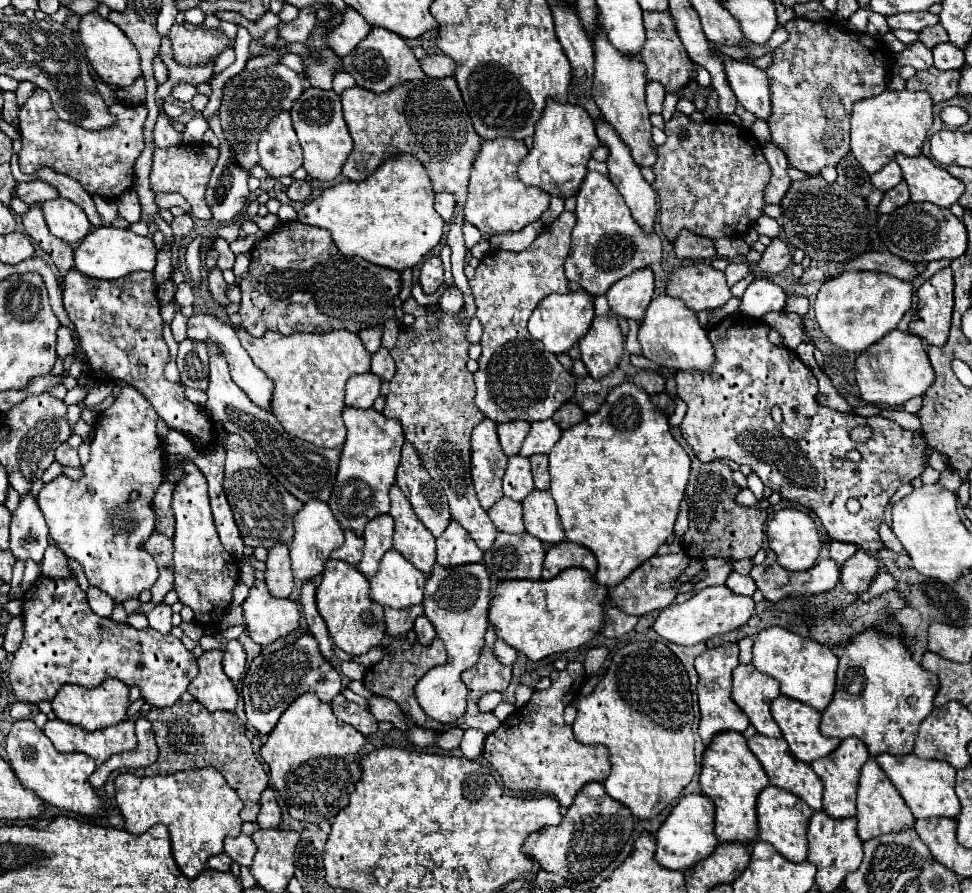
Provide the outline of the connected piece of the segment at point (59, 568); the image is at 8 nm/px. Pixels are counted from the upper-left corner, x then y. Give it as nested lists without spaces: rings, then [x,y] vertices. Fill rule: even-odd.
[[[50,546],[44,554],[42,560],[42,574],[50,576],[50,578],[64,578],[68,574],[72,574],[72,570],[68,568],[68,560],[64,558],[64,552],[60,552],[60,548]]]

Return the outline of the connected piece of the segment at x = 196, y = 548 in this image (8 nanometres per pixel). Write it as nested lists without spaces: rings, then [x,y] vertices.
[[[186,460],[186,478],[176,484],[172,498],[172,510],[176,518],[174,534],[174,590],[182,604],[194,610],[200,624],[216,624],[222,610],[232,602],[232,590],[238,584],[238,566],[234,556],[220,546],[216,526],[212,522],[212,512],[208,504],[208,488],[202,472]]]

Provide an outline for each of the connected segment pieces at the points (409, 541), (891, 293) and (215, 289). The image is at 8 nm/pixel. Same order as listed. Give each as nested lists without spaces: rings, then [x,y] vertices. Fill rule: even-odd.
[[[396,484],[390,488],[390,504],[390,516],[396,522],[394,548],[418,570],[430,572],[436,562],[436,538],[424,530],[412,506],[408,506],[408,498]]]
[[[842,272],[820,286],[814,300],[814,312],[820,330],[834,346],[848,352],[864,352],[888,332],[896,330],[910,304],[910,282],[876,272]]]
[[[214,266],[212,270],[208,270],[208,286],[210,286],[210,292],[212,292],[212,296],[214,296],[216,302],[220,302],[222,306],[230,304],[228,298],[224,296],[224,290],[226,290],[228,284],[224,282],[224,278],[222,278],[222,270],[220,270],[218,266]]]

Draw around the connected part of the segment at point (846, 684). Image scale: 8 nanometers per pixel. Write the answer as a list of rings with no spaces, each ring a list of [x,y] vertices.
[[[866,630],[856,634],[852,642],[842,646],[842,656],[838,664],[838,680],[836,680],[836,692],[828,708],[822,712],[822,722],[820,722],[820,732],[822,736],[834,736],[834,738],[848,738],[856,736],[860,738],[872,756],[878,756],[882,752],[888,754],[910,754],[914,748],[914,738],[918,734],[920,722],[930,716],[934,708],[934,696],[938,690],[938,678],[936,674],[924,670],[918,662],[912,660],[910,650],[902,644],[898,636],[876,632],[876,630]]]

